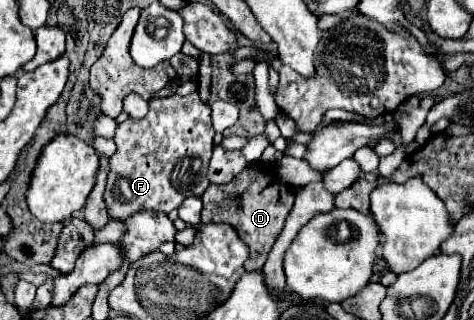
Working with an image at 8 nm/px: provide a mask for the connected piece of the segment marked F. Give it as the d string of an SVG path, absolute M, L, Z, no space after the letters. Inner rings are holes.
M193 92L189 96L167 96L167 98L153 98L149 102L149 112L141 120L127 118L117 126L115 144L117 152L109 158L109 176L105 188L105 206L107 214L113 220L127 220L135 212L165 212L169 214L173 208L179 208L189 194L201 196L209 186L207 180L207 166L213 150L213 136L215 130L211 126L211 108L201 102L199 94Z

